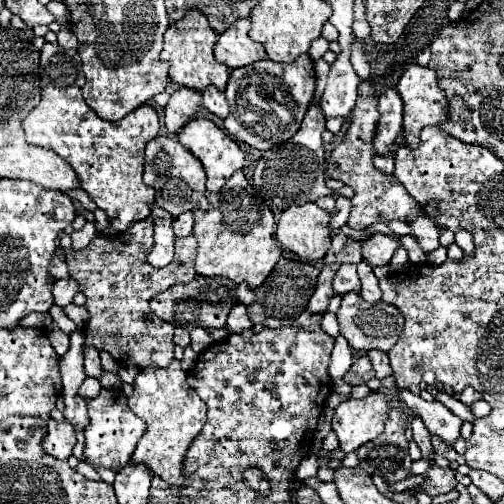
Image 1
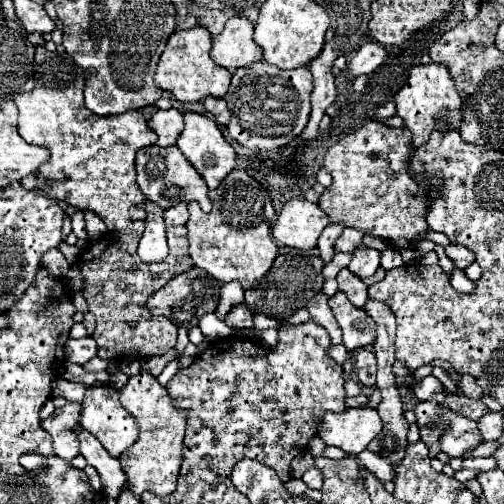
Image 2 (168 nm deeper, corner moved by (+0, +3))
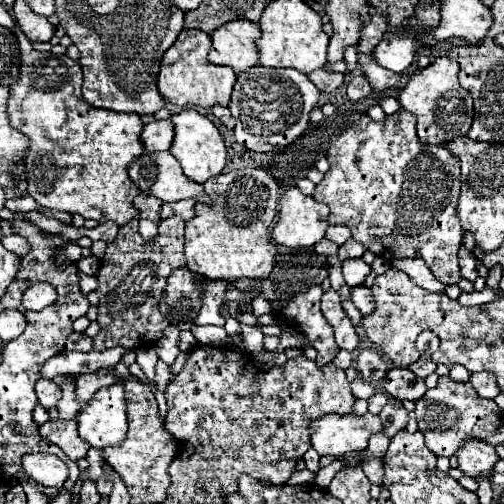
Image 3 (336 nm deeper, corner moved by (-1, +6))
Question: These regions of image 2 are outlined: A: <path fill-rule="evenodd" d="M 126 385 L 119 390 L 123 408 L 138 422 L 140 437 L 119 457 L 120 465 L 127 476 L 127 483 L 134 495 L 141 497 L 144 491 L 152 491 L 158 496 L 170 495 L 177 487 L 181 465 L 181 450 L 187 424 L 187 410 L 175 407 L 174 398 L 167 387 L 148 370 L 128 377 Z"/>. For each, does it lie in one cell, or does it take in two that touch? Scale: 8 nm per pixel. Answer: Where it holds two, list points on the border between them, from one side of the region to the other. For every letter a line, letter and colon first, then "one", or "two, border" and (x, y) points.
A: one

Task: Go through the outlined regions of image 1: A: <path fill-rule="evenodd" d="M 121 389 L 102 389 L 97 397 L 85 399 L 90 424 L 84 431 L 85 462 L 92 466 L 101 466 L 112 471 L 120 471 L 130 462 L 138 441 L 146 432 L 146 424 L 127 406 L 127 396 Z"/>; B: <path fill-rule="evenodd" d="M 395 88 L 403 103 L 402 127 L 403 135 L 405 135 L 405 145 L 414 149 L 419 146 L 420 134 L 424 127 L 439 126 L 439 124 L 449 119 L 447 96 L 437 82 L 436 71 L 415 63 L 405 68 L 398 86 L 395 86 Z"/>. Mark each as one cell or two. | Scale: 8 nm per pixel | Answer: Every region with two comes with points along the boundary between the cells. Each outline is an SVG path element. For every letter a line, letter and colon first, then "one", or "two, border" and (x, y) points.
A: one
B: one

